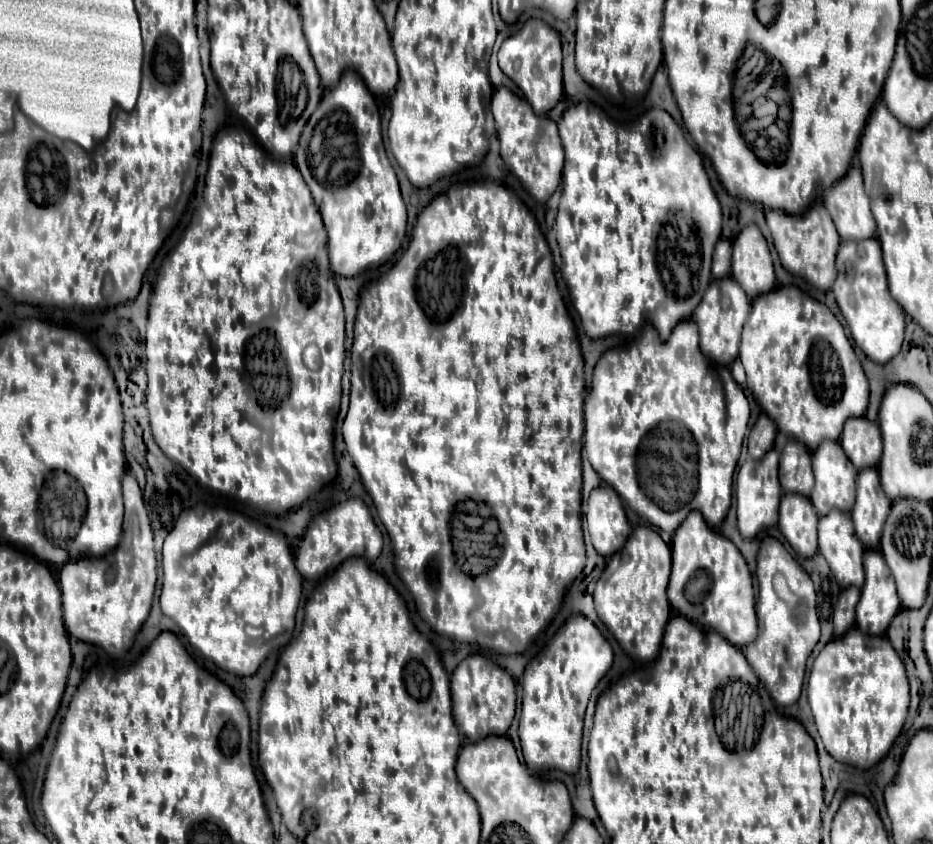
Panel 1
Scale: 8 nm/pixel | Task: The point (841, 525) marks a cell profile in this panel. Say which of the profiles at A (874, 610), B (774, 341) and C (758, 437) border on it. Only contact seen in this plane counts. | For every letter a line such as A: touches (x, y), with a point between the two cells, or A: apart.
A: touches (863, 569)
B: apart
C: apart

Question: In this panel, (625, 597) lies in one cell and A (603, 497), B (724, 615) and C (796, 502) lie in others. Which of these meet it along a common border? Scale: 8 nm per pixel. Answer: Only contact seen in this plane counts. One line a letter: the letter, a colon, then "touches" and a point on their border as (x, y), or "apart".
A: touches (623, 547)
B: touches (669, 579)
C: apart

